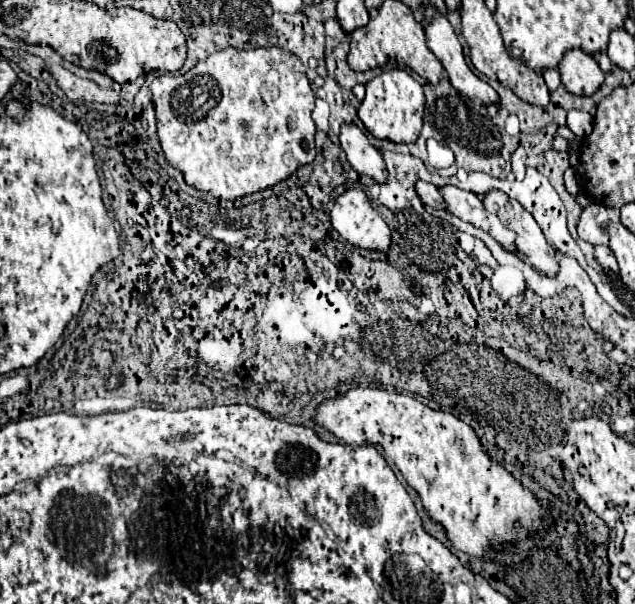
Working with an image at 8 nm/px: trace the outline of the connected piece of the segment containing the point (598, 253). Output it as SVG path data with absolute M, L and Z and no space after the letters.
M597 245L597 247L595 247L595 259L599 261L599 265L601 265L603 269L609 269L609 271L617 273L617 261L615 261L615 255L613 255L613 251L611 251L609 247Z

